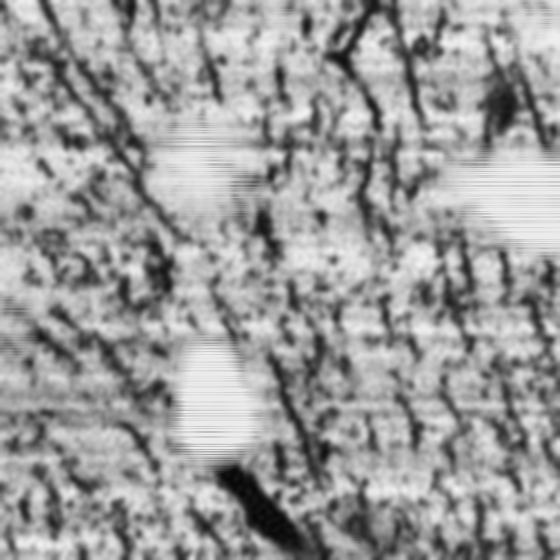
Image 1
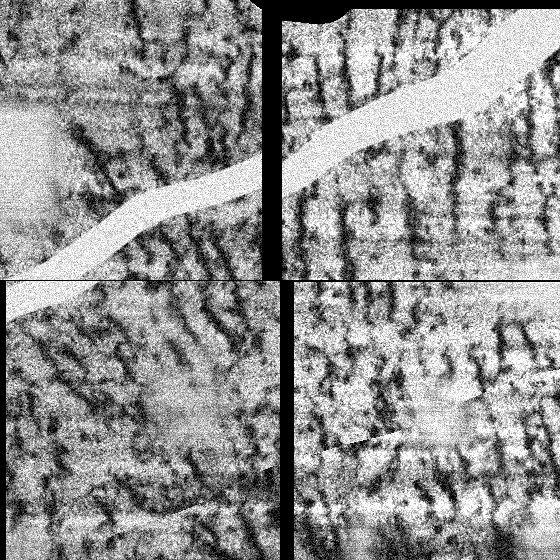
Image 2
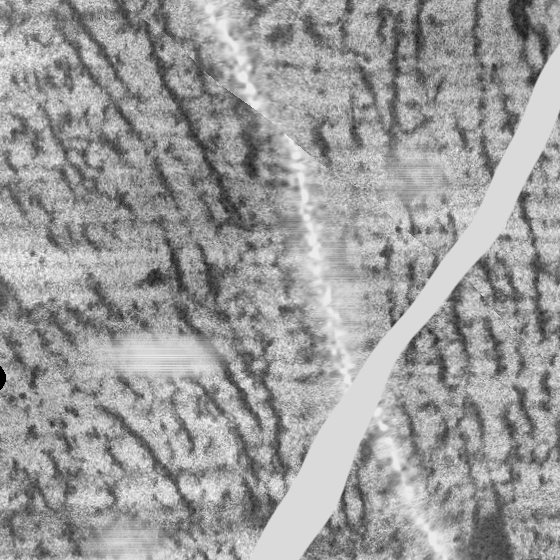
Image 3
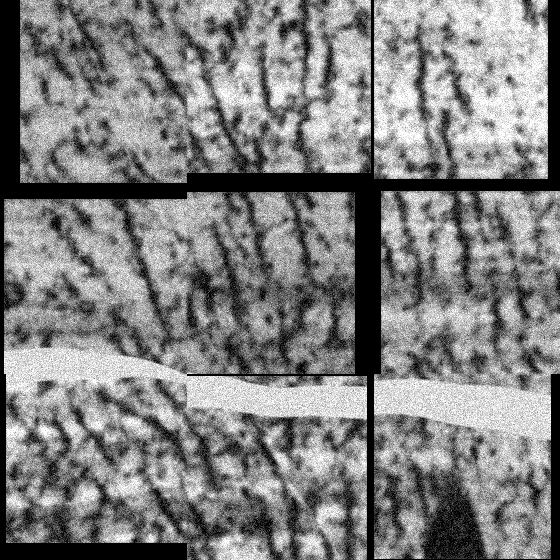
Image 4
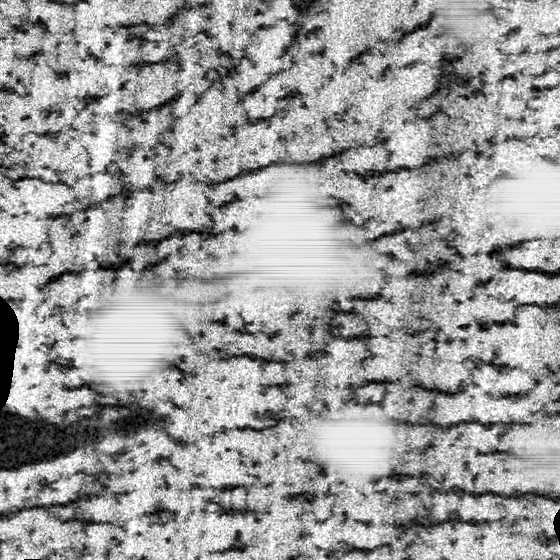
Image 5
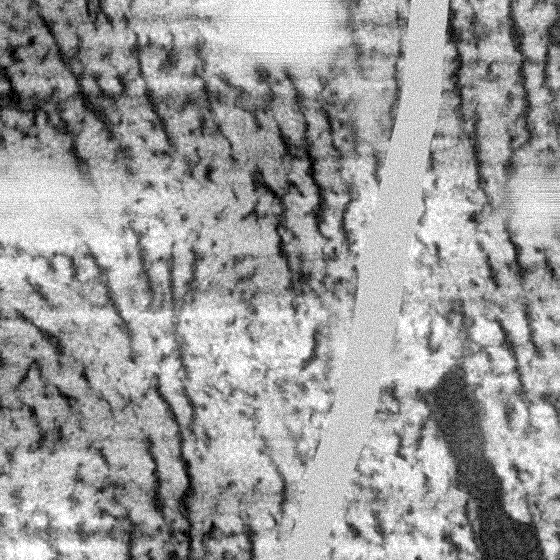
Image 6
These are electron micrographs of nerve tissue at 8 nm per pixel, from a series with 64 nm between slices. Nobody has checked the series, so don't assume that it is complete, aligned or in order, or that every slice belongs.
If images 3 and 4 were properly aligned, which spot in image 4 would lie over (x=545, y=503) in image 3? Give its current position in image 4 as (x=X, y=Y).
(x=513, y=503)

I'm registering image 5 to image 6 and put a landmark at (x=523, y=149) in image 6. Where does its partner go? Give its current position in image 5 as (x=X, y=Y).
(x=379, y=537)

